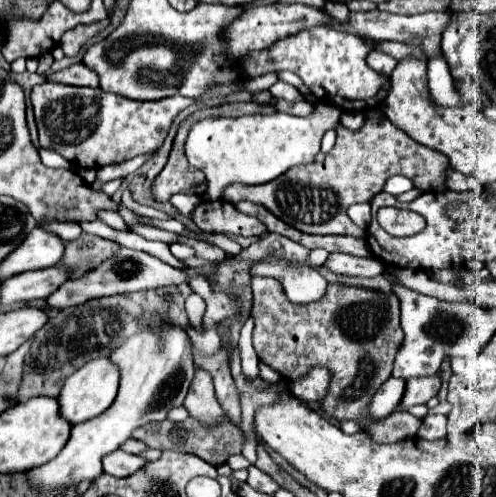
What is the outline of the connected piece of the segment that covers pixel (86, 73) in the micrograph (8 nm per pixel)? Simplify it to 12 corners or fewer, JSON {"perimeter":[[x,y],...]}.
{"perimeter":[[76,63],[48,79],[98,87],[98,75],[84,63]]}

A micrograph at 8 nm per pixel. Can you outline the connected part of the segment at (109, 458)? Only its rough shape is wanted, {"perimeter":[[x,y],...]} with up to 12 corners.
{"perimeter":[[114,451],[102,459],[104,473],[126,477],[146,463],[138,455]]}

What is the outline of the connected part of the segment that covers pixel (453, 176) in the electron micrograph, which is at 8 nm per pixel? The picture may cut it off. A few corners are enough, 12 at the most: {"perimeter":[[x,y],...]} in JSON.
{"perimeter":[[450,167],[446,187],[450,191],[468,191],[468,177]]}

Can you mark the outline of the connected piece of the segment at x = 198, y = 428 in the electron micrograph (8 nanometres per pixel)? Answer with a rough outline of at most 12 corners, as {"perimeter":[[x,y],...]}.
{"perimeter":[[170,419],[134,435],[150,449],[192,453],[220,467],[240,453],[234,423]]}

